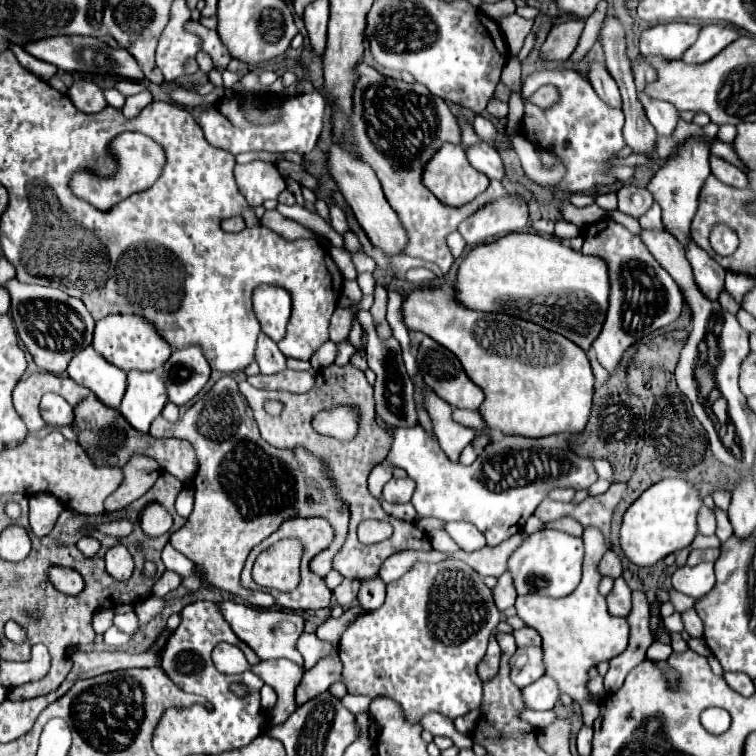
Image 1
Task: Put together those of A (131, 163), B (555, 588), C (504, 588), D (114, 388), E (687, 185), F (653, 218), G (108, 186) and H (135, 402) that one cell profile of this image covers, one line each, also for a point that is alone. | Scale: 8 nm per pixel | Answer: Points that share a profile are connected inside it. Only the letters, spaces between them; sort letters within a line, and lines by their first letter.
A G
B
C
D
E
F
H

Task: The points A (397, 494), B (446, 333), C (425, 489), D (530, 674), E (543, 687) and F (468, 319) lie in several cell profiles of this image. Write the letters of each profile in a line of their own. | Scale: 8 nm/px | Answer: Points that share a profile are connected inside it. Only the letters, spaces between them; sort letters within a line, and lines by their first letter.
A
B F
C
D
E

